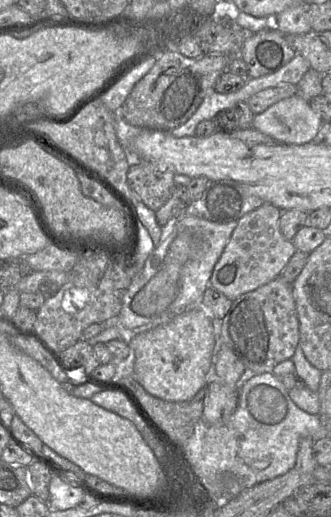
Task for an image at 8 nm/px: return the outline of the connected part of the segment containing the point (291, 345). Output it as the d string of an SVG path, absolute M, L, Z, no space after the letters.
M276 278L233 300L222 319L221 337L222 343L236 354L245 369L255 374L271 373L277 364L291 359L299 343L292 284Z

